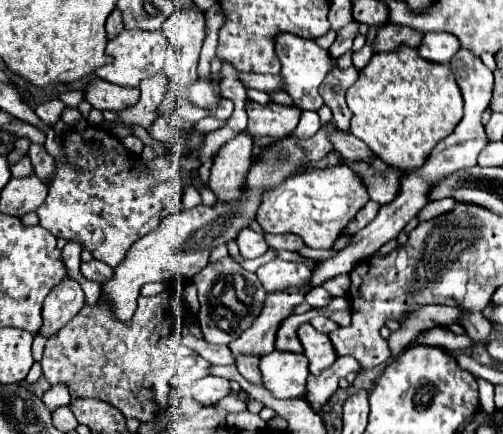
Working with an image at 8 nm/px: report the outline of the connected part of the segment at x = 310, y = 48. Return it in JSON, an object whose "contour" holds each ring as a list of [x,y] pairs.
{"contour":[[[280,33],[274,39],[274,49],[276,49],[276,57],[282,63],[280,77],[282,77],[282,85],[286,87],[284,91],[292,97],[292,101],[298,109],[318,111],[324,105],[324,101],[318,93],[318,87],[324,81],[326,73],[334,67],[332,59],[328,57],[328,51],[320,49],[312,39],[302,39],[302,37],[292,35],[292,33]]]}

